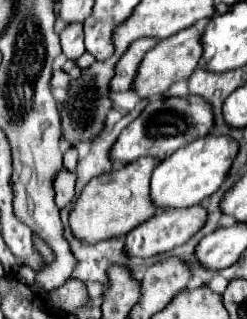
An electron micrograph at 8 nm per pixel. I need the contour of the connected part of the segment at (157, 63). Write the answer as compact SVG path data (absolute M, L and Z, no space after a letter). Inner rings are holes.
M194 26L166 38L166 42L158 42L150 52L146 52L146 56L142 58L142 62L138 66L138 74L136 74L134 86L132 86L134 92L140 98L152 98L152 96L166 94L174 82L178 82L180 78L188 78L196 70L200 56L202 56L200 32Z

